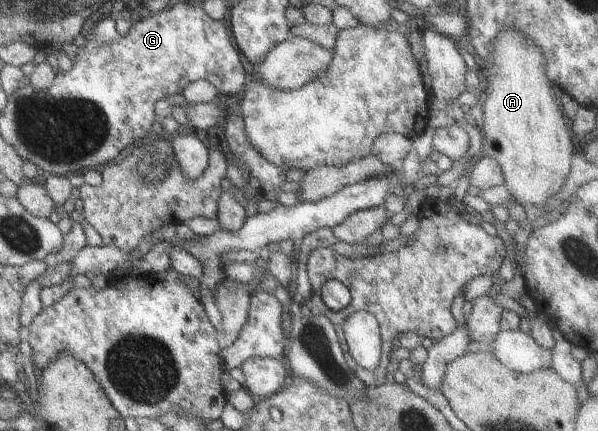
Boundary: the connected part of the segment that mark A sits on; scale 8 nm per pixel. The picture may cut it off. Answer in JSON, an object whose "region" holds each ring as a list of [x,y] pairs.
{"region":[[[505,29],[492,42],[490,62],[482,68],[486,77],[485,94],[479,97],[482,120],[479,132],[484,141],[483,154],[493,157],[500,166],[510,198],[523,208],[541,206],[550,196],[555,196],[564,184],[571,164],[571,156],[578,145],[572,138],[569,121],[560,111],[557,98],[553,95],[550,82],[544,73],[544,62],[539,47],[524,38],[520,31]]]}

